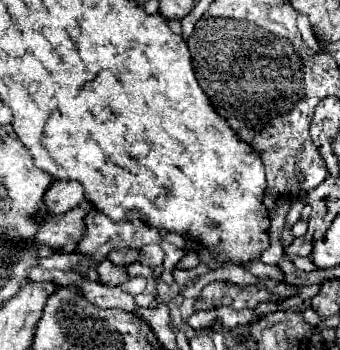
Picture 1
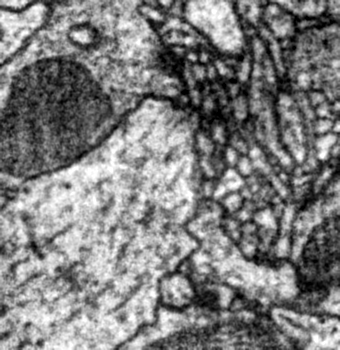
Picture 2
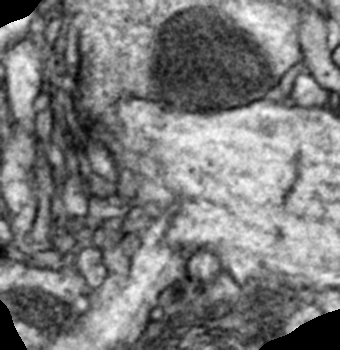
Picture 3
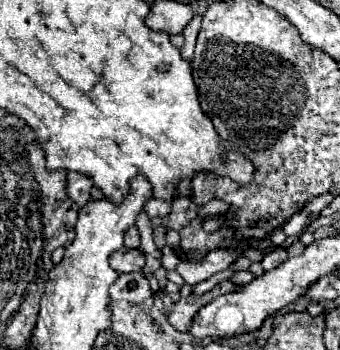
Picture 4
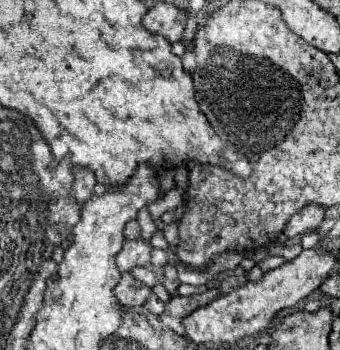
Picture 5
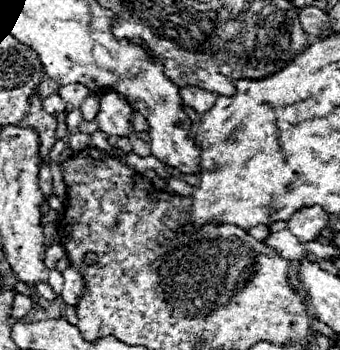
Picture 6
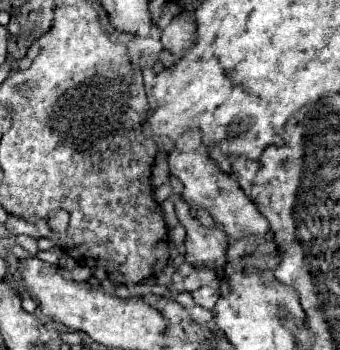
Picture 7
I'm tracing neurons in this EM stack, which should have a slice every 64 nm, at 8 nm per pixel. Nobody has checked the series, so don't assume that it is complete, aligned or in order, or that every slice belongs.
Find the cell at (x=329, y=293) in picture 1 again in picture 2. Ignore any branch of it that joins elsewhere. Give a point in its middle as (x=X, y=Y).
(x=284, y=25)

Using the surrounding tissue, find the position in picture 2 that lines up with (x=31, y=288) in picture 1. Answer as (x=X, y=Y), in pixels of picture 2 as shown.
(x=273, y=323)

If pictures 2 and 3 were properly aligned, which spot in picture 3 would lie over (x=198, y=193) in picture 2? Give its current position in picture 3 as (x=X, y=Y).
(x=132, y=202)

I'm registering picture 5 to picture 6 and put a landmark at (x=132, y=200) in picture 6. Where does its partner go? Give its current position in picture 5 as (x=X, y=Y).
(x=208, y=201)

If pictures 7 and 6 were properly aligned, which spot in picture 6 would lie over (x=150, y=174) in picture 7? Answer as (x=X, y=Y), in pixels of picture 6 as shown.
(x=164, y=193)

